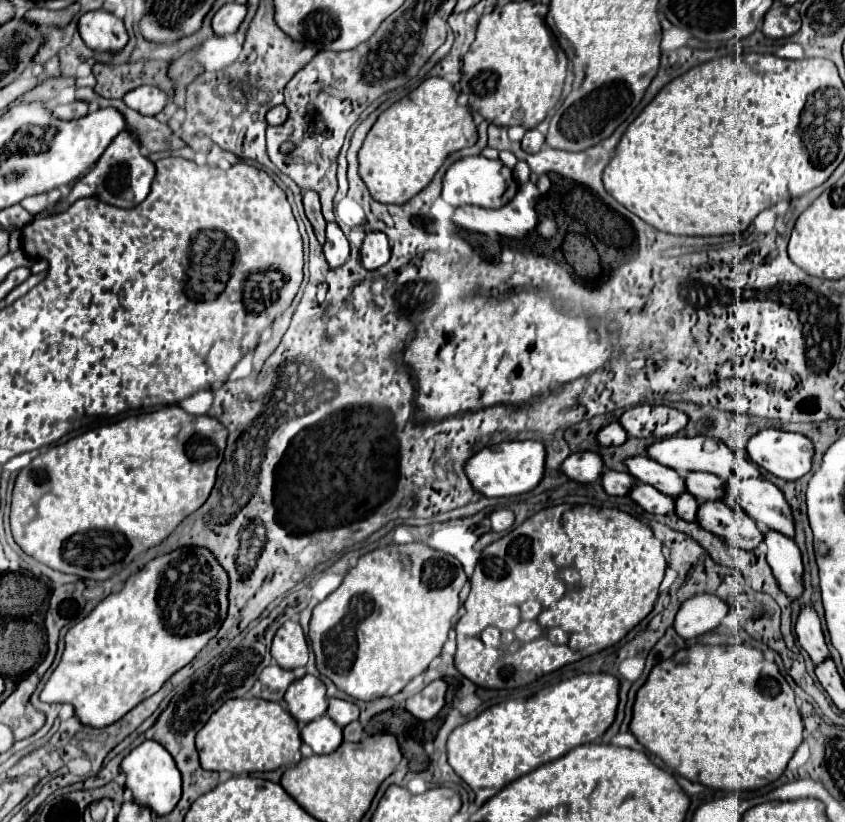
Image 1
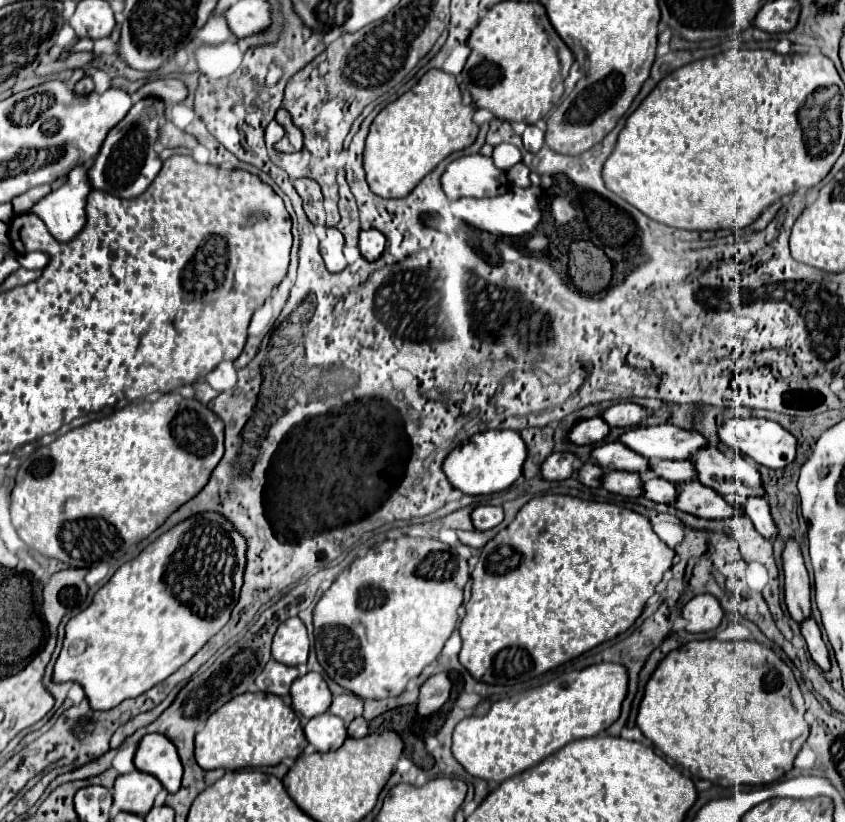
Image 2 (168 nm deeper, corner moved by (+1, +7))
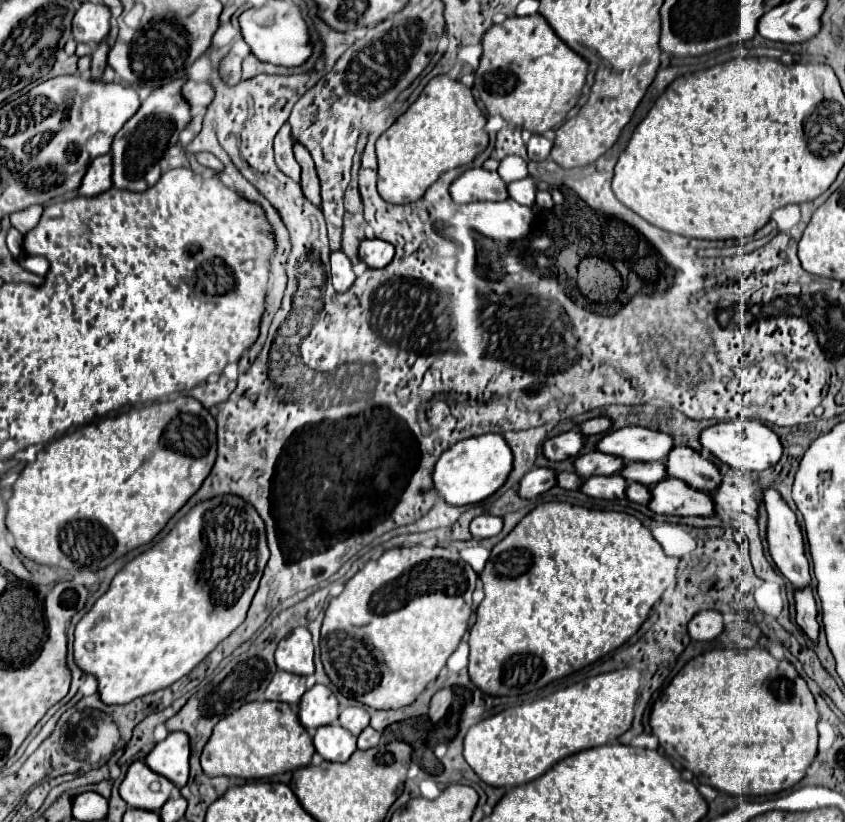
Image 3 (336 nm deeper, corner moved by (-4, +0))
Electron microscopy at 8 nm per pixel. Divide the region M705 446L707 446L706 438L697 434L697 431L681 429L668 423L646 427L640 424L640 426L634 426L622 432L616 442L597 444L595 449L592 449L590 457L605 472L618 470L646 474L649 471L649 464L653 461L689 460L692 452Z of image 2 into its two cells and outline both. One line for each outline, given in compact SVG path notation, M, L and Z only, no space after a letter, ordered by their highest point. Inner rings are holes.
M672 424L634 426L618 436L620 443L642 455L644 460L689 460L692 452L707 446L706 438L697 431Z
M619 441L597 444L590 457L605 472L618 470L646 474L649 471L650 462Z

